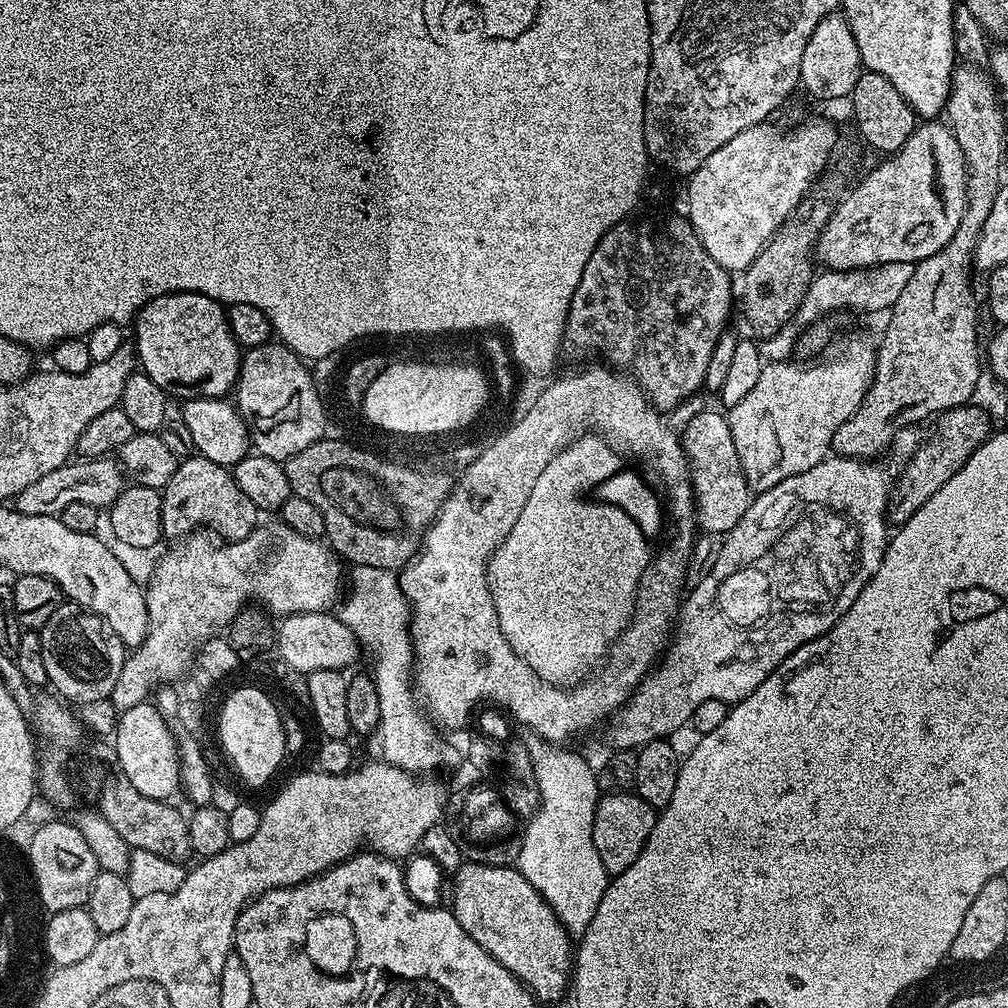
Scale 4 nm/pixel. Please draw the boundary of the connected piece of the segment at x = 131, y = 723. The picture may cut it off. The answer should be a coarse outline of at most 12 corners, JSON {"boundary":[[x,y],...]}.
{"boundary":[[155,703],[120,713],[119,771],[146,798],[181,791],[178,740]]}

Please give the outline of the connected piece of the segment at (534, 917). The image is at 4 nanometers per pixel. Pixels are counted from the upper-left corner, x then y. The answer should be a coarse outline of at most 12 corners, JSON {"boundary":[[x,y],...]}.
{"boundary":[[461,863],[450,911],[537,1001],[574,940],[515,867]]}

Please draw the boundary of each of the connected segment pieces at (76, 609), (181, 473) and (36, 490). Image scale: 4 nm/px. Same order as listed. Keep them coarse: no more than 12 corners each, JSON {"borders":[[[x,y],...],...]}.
{"borders":[[[64,602],[39,633],[48,684],[111,697],[126,649],[103,616]],[[181,459],[162,490],[168,538],[201,524],[225,541],[258,509],[225,465]],[[80,458],[14,498],[22,516],[59,517],[70,502],[119,498],[115,459]]]}

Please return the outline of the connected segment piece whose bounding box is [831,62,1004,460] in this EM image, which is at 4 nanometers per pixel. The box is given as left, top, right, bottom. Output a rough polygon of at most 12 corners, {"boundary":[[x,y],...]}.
{"boundary":[[953,71],[968,197],[890,309],[872,384],[831,451],[879,457],[912,416],[971,401],[968,274],[1002,183],[993,77]]}

